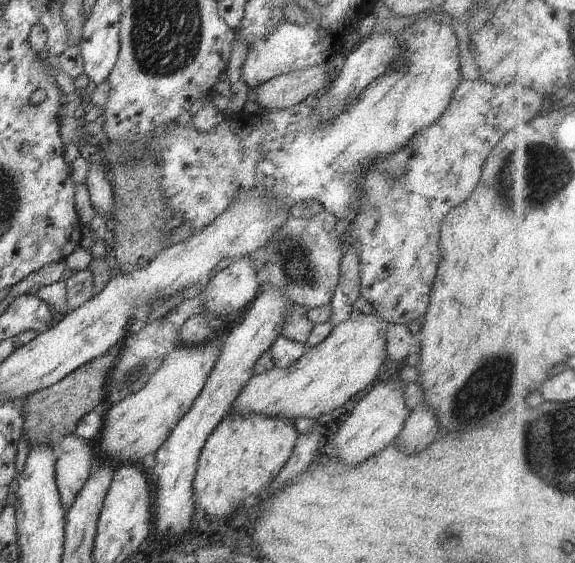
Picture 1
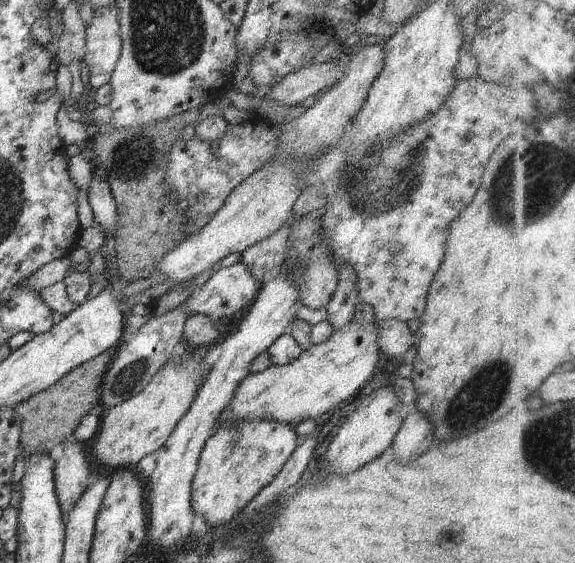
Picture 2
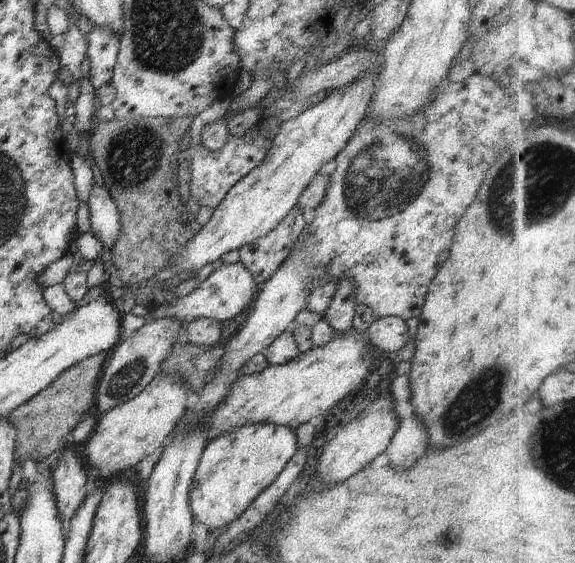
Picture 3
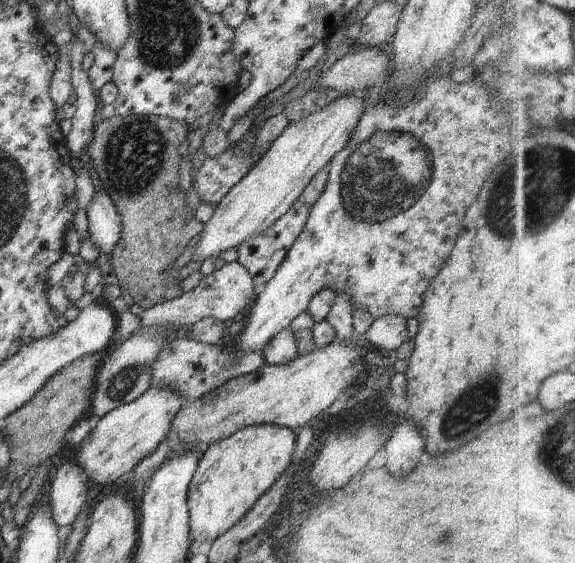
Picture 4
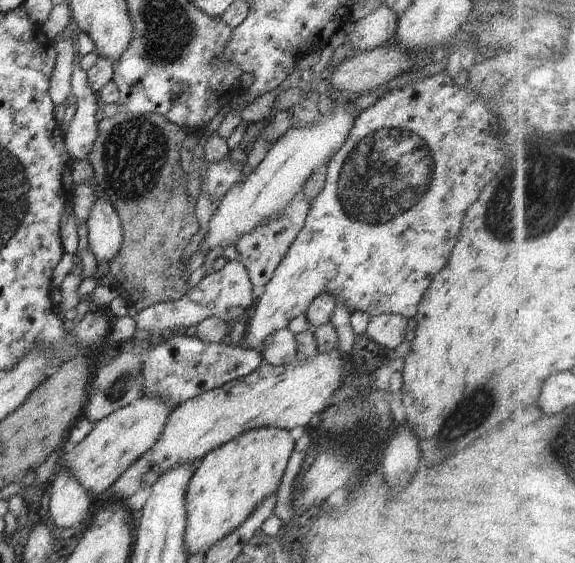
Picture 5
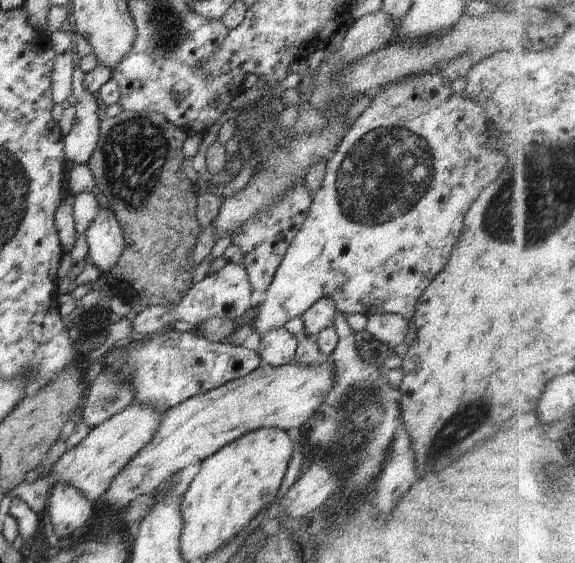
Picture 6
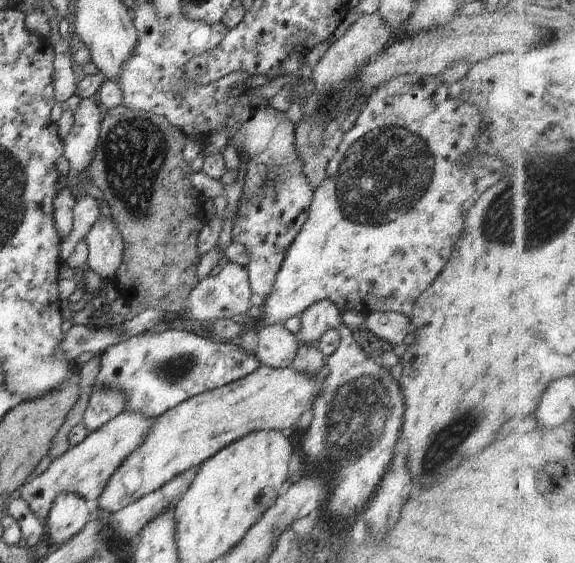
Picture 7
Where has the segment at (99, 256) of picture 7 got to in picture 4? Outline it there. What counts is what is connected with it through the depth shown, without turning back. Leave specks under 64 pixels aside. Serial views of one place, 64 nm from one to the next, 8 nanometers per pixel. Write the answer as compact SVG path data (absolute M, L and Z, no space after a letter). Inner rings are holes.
M98 191L87 208L88 234L99 252L112 254L120 240L121 218L110 196Z

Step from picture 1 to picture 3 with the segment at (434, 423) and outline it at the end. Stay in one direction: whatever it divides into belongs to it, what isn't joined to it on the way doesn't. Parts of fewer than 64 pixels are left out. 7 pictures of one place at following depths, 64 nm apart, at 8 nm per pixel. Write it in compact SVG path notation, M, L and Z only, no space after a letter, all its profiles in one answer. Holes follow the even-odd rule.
M412 415L401 419L398 430L394 433L388 448L389 463L392 468L396 466L412 466L422 458L430 449L426 428L418 416Z

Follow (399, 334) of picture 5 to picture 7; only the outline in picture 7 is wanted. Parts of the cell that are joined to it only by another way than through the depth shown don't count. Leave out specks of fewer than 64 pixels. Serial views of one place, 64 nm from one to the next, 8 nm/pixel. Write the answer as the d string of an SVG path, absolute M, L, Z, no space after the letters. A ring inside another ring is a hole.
M372 312L365 316L365 324L368 330L394 346L402 344L412 330L409 317L400 313Z

